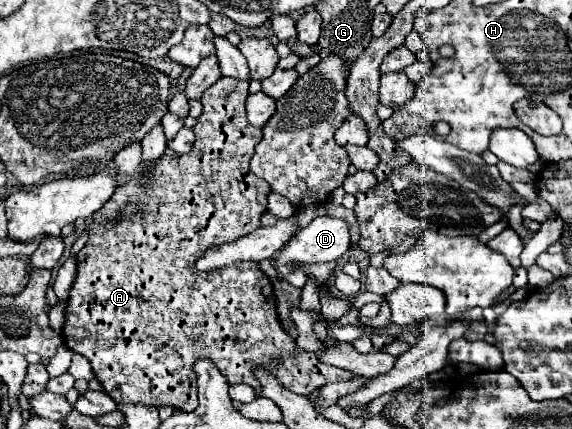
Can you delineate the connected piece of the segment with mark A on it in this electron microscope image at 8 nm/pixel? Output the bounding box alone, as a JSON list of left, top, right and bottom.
[63,76,355,412]

